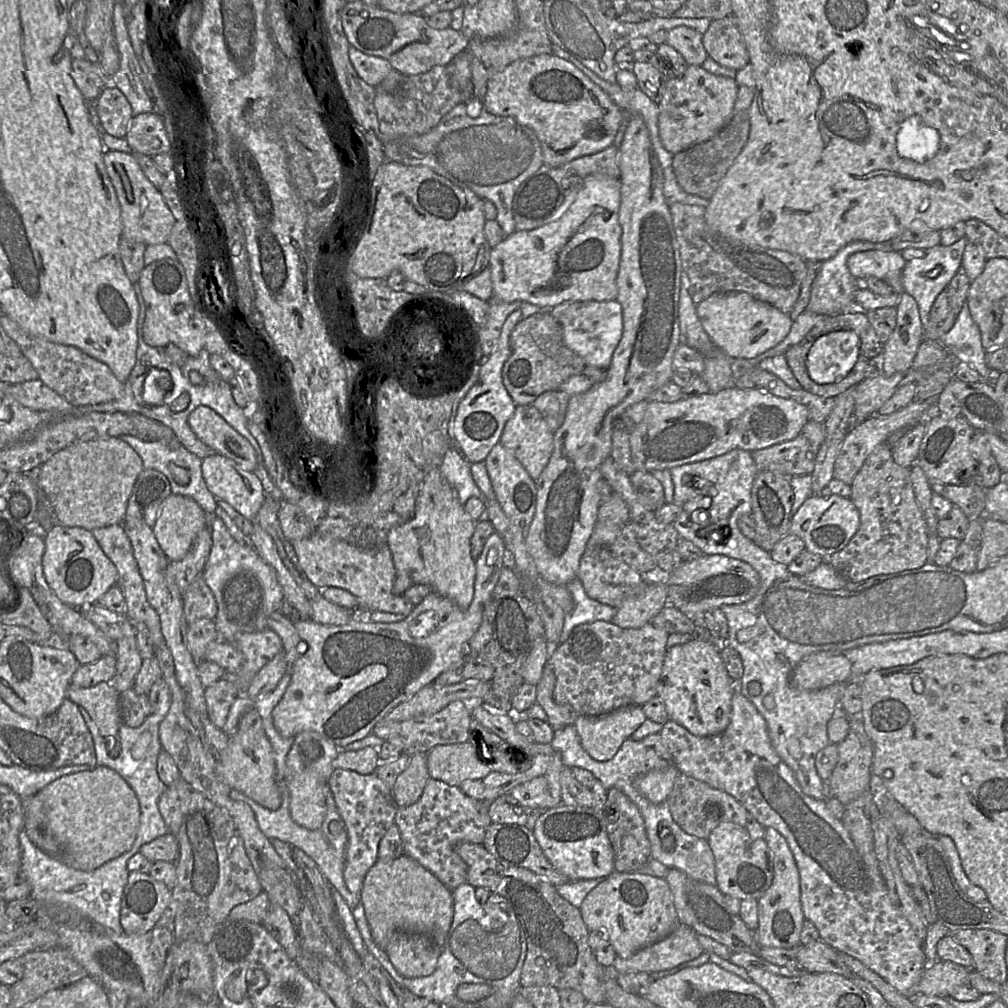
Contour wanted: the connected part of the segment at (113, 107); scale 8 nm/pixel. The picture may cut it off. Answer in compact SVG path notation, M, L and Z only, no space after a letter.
M107 85L94 102L101 131L116 138L125 137L134 116L125 95L115 86Z

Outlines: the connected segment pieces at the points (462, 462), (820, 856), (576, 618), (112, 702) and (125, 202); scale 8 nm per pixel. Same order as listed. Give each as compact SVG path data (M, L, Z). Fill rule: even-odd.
M457 447L449 448L440 465L441 473L453 487L463 506L470 497L483 499L483 494L471 475L471 465Z
M736 690L732 698L730 723L723 732L714 736L696 736L680 724L668 720L658 734L670 752L671 764L680 773L732 795L765 828L772 827L785 837L799 871L802 911L805 919L817 928L819 941L857 959L900 994L913 999L927 967L923 943L905 917L897 895L891 891L879 870L870 869L863 861L843 821L832 815L825 801L802 791L792 770L775 751L766 721L756 707Z
M573 579L565 585L570 593L574 607L564 618L562 635L566 636L577 625L598 620L612 621L617 608L603 604L587 596L581 582Z
M101 682L86 688L69 687L67 690L67 698L88 711L100 733L105 737L114 737L115 745L111 756L118 756L121 752L118 732L123 723L119 693L111 682Z
M105 149L103 162L120 205L122 237L147 246L167 242L175 223L174 216L160 190L144 175L133 153Z

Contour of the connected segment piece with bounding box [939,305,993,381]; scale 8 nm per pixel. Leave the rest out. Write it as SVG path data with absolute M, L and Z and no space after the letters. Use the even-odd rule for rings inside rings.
M966 305L958 313L951 330L942 336L939 342L960 362L965 362L974 368L979 373L981 381L992 379L993 371L985 362L987 351L982 346L979 327Z

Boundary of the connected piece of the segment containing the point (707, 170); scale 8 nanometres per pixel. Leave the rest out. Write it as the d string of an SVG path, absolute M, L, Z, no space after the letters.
M739 86L734 105L733 116L728 124L713 138L694 145L673 155L672 168L679 186L686 193L709 200L737 156L745 146L749 132L750 121L748 109L754 97L754 89Z

